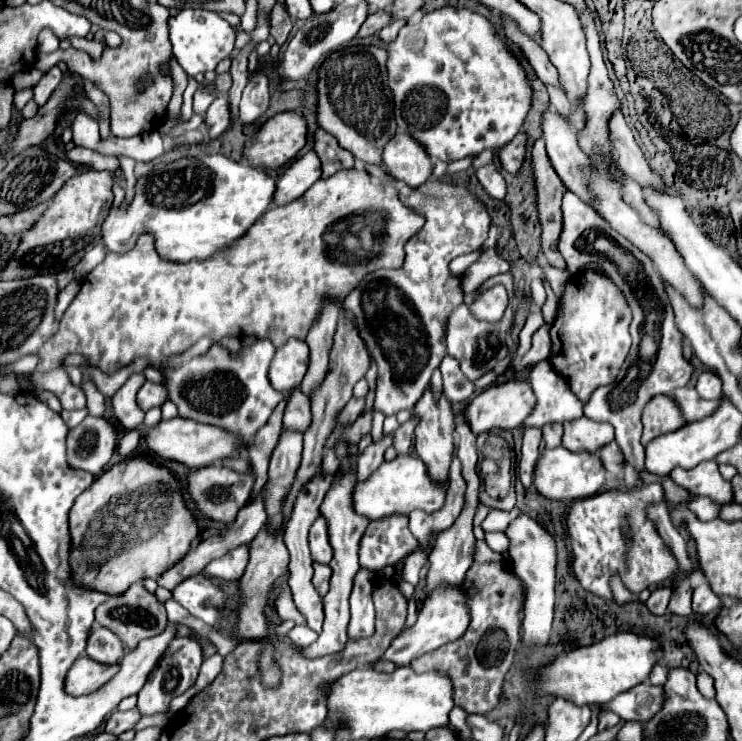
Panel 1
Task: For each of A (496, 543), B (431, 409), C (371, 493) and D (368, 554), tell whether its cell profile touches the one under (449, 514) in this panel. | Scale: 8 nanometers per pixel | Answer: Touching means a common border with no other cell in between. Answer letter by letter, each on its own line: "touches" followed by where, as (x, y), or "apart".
A: apart
B: touches (449, 468)
C: touches (438, 509)
D: touches (412, 532)

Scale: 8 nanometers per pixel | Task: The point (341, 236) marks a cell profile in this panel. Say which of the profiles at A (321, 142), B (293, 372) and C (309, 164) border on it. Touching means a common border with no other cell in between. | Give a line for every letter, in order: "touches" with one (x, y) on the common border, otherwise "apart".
A: touches (338, 171)
B: touches (288, 341)
C: touches (298, 197)

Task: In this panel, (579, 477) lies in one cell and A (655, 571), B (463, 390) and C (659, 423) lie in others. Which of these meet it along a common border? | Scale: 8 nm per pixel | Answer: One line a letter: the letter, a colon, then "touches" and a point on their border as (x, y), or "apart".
A: touches (583, 498)
B: apart
C: apart

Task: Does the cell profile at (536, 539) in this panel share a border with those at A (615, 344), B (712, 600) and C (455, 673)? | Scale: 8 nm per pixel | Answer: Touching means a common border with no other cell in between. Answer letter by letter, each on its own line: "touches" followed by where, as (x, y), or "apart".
A: apart
B: apart
C: touches (521, 622)

